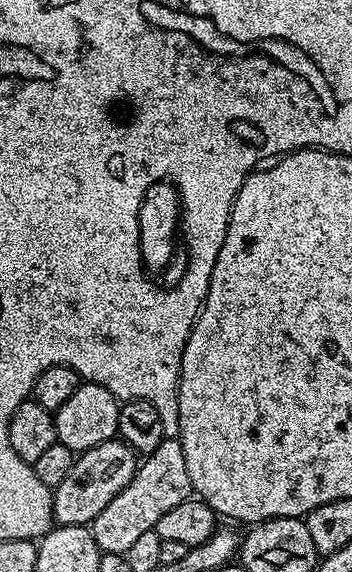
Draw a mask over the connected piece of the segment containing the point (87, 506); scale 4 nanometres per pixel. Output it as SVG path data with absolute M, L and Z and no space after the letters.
M119 438L107 440L102 442L102 446L94 446L90 450L79 453L74 463L70 466L70 474L66 474L66 478L62 478L62 482L52 492L53 521L57 525L91 525L92 520L98 518L98 514L102 514L102 510L106 510L106 506L110 506L110 502L114 502L114 498L128 485L130 478L134 478L137 467L137 453L133 452L131 446L125 444Z

